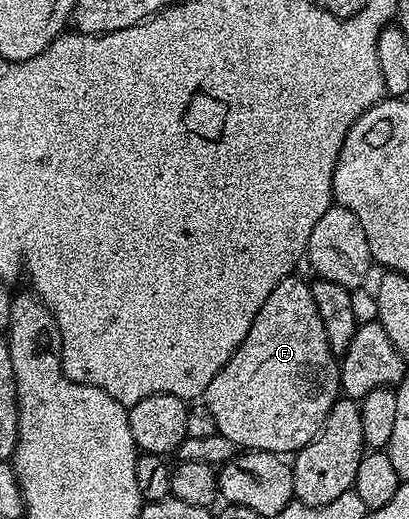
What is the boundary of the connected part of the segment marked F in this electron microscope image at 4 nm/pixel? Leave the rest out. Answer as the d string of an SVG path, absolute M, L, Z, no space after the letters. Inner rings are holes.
M297 275L284 277L275 287L275 291L271 291L271 295L267 295L267 303L263 303L263 307L259 307L259 315L255 315L255 323L251 323L251 331L247 331L247 339L243 339L243 343L239 343L239 347L231 355L229 362L219 371L219 375L215 375L215 379L211 379L211 383L207 383L203 394L203 404L211 411L211 419L215 419L218 433L231 439L231 443L235 443L245 451L260 451L278 455L296 454L298 449L315 439L315 435L323 427L331 407L339 399L341 393L341 370L338 358L327 343L327 331L323 331L323 319L319 319L319 307L315 307L315 299L309 290L310 282L308 280L300 281L299 277Z

